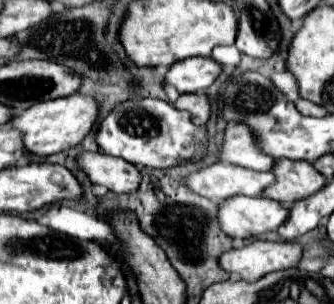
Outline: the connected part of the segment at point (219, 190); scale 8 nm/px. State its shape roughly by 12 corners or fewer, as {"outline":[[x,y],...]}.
{"outline":[[215,162],[185,176],[199,196],[221,202],[261,196],[271,172]]}

